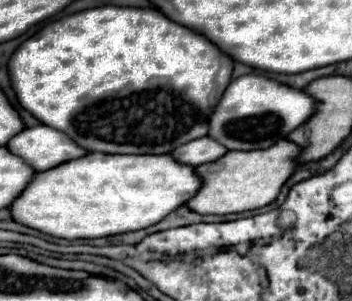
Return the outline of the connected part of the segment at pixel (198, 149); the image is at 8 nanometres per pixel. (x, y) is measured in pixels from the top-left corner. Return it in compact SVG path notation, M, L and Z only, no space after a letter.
M202 137L202 139L194 139L182 147L176 147L170 155L174 159L178 159L178 163L182 163L182 165L198 167L198 165L220 159L224 153L226 153L226 147L222 147L220 143L216 143L210 137Z

